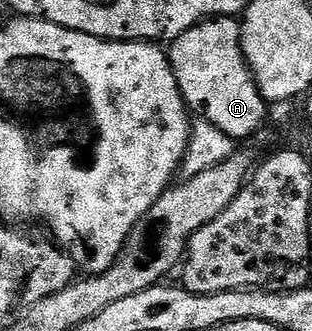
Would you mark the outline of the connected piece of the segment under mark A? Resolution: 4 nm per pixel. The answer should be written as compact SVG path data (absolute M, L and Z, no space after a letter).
M221 16L194 24L185 34L170 41L171 69L177 78L179 93L198 119L213 122L217 130L243 142L258 130L269 116L269 104L259 92L239 44L238 19Z

